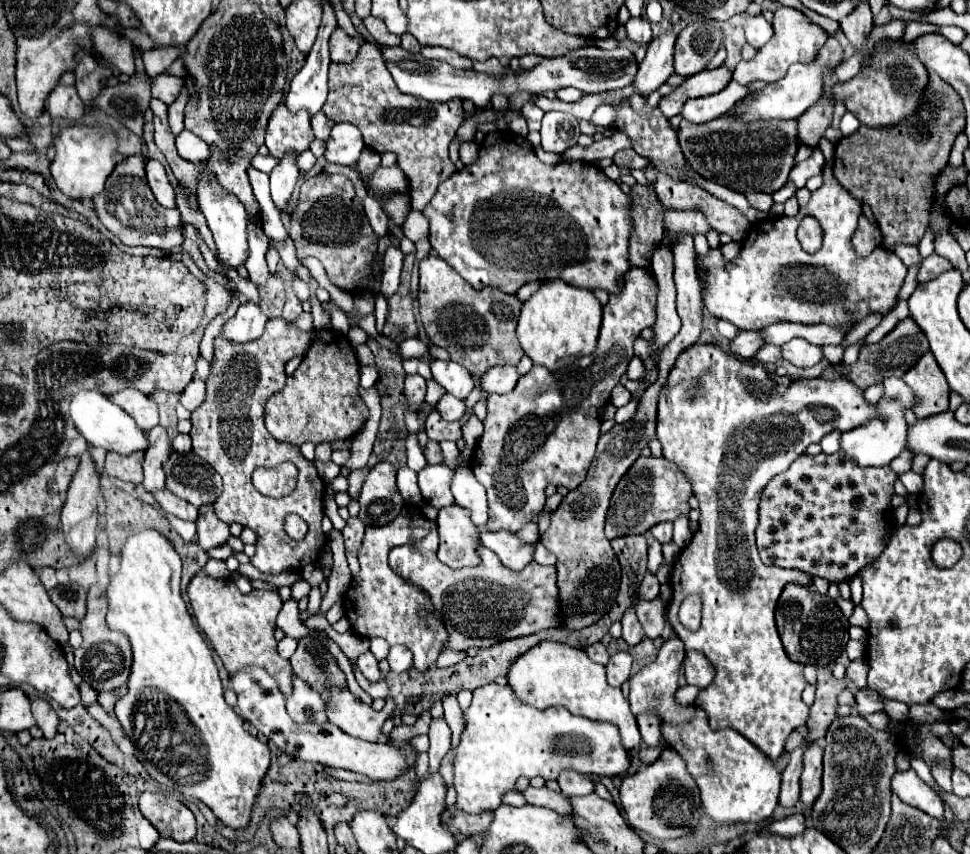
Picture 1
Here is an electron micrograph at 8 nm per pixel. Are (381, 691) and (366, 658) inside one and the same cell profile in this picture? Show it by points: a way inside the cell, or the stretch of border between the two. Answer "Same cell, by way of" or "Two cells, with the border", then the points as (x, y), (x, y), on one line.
Two cells, with the border (355, 662), (358, 665), (358, 668), (362, 671), (362, 674), (370, 682), (376, 683), (383, 679)

